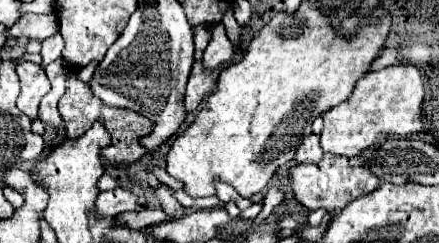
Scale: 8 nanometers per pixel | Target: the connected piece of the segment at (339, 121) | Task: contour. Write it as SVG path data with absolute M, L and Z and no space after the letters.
M395 65L375 73L367 73L357 81L355 91L347 101L323 113L325 127L321 131L321 149L333 155L355 157L363 149L375 147L387 135L405 137L411 133L419 133L423 129L421 101L423 81L415 65Z

